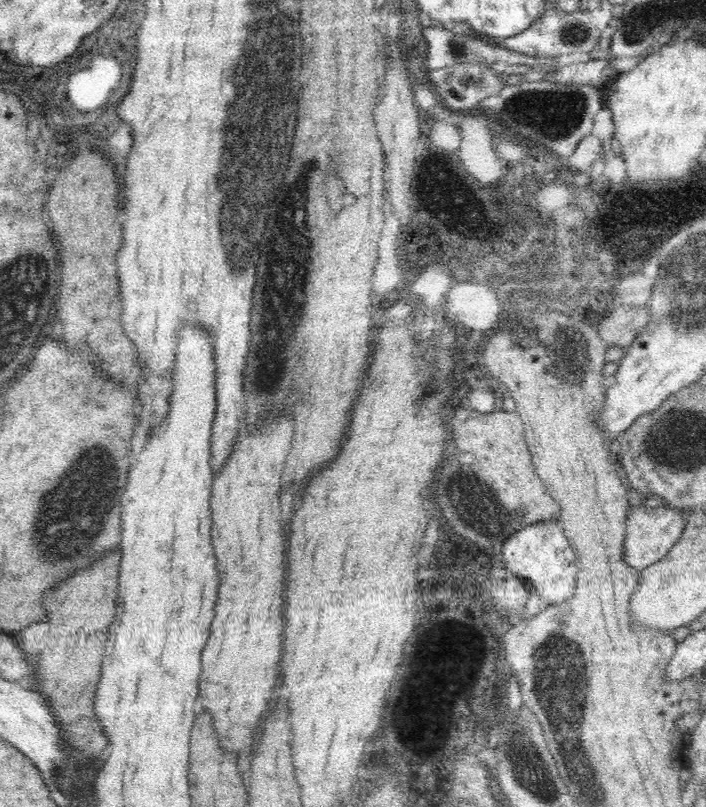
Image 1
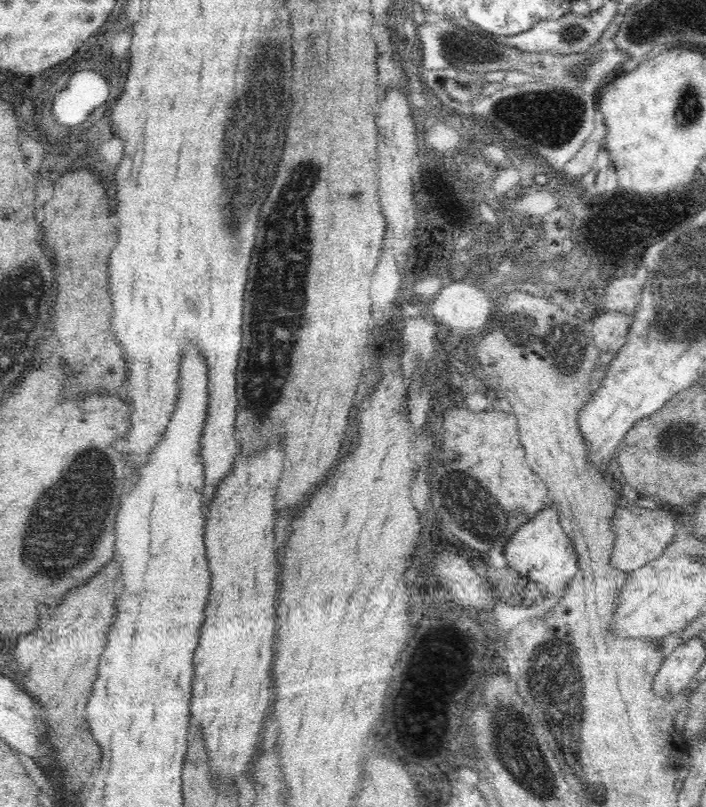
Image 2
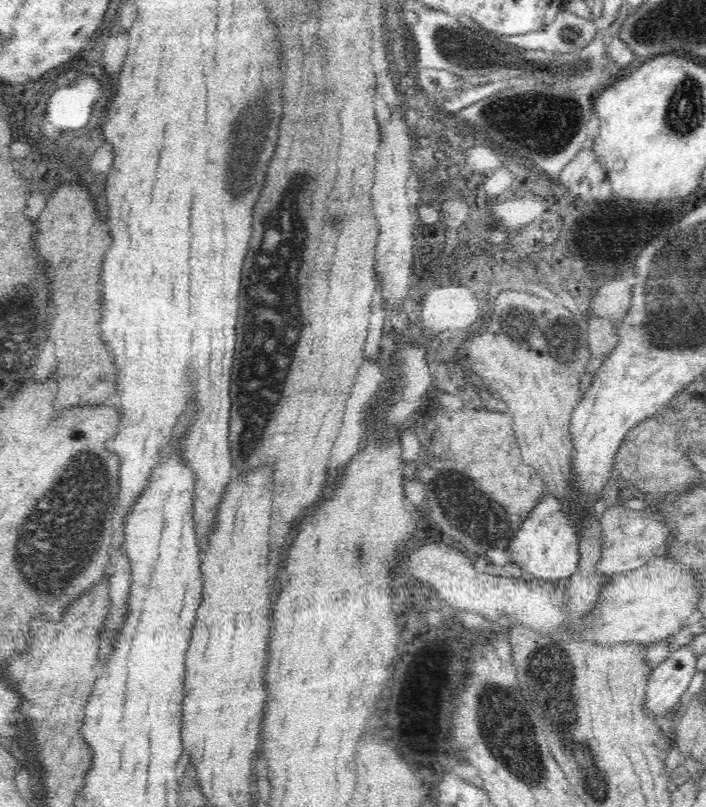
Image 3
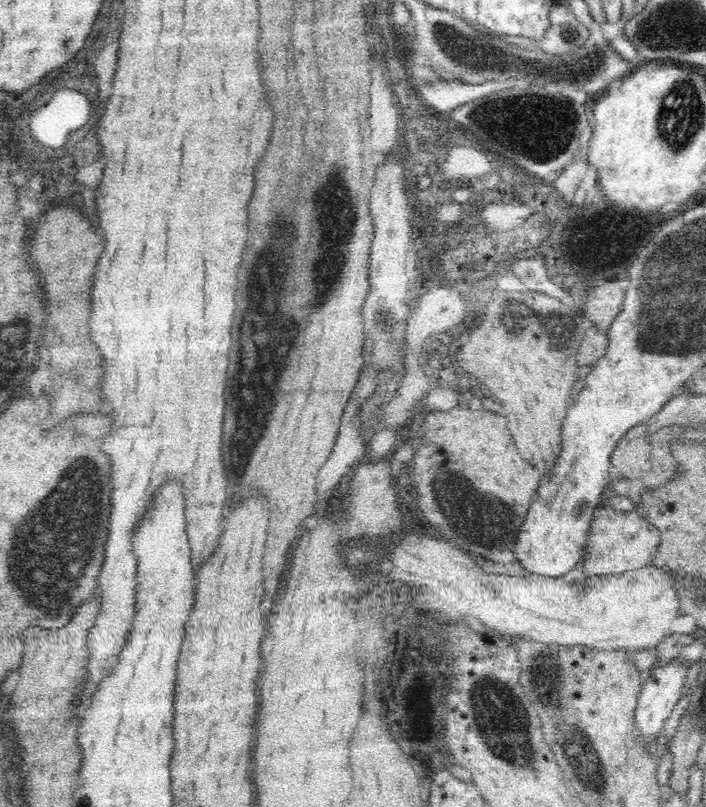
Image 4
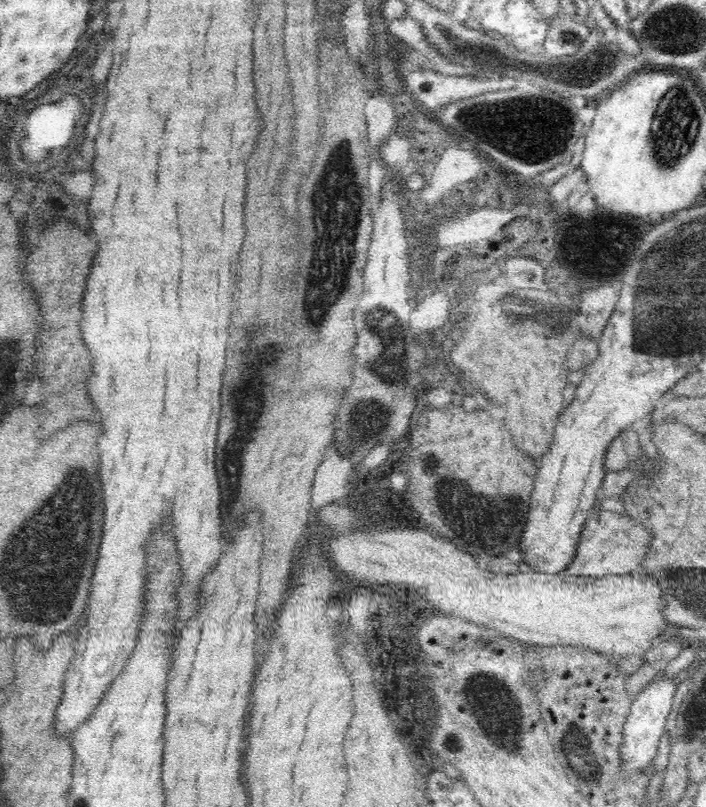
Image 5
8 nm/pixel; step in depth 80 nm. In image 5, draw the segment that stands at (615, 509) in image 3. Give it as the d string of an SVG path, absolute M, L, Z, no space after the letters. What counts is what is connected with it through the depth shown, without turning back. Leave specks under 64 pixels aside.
M600 510L598 514L590 515L586 519L574 560L564 572L568 575L596 578L640 572L641 562L649 552L652 539L650 530L631 516Z

